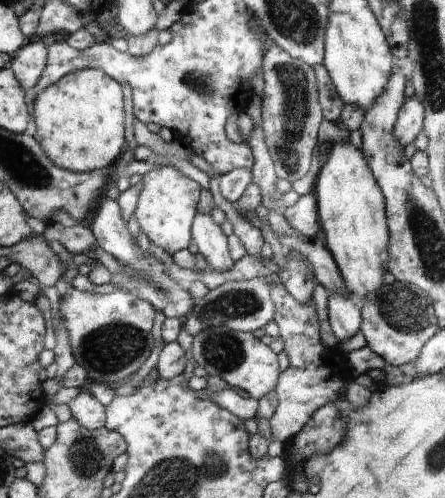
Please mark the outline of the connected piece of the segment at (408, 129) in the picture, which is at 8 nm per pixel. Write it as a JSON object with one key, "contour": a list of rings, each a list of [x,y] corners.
{"contour":[[[414,94],[405,100],[401,112],[397,114],[397,124],[394,135],[402,146],[412,144],[414,139],[423,131],[424,107],[421,100]]]}

